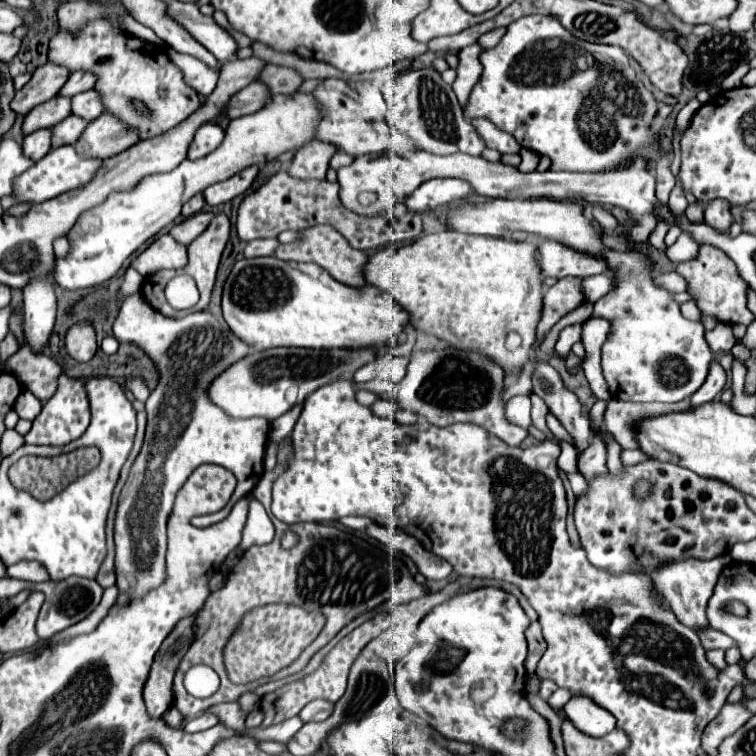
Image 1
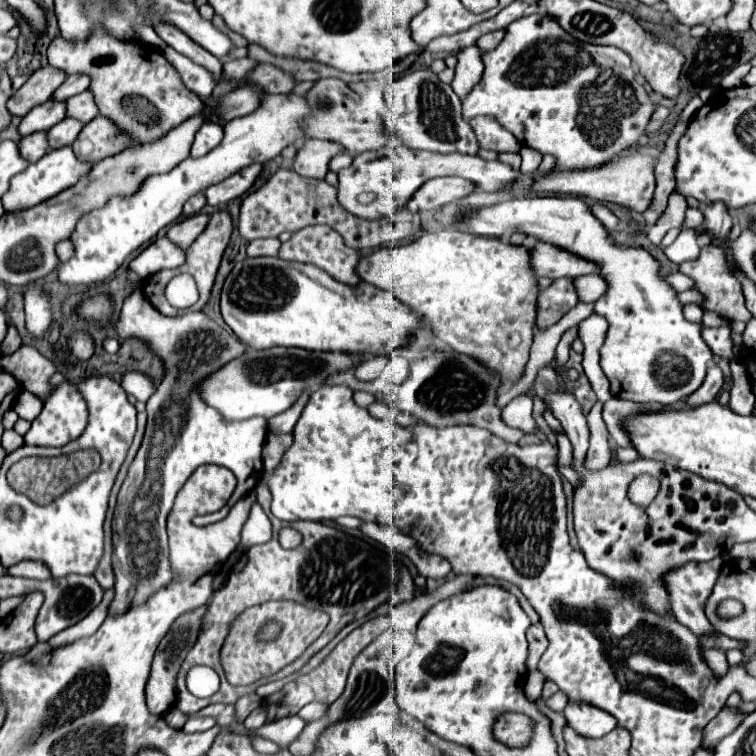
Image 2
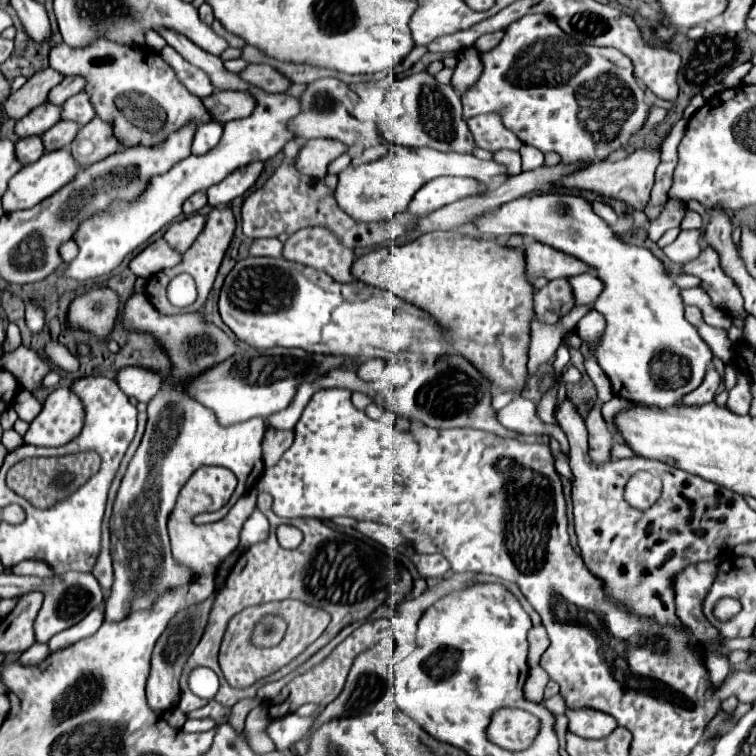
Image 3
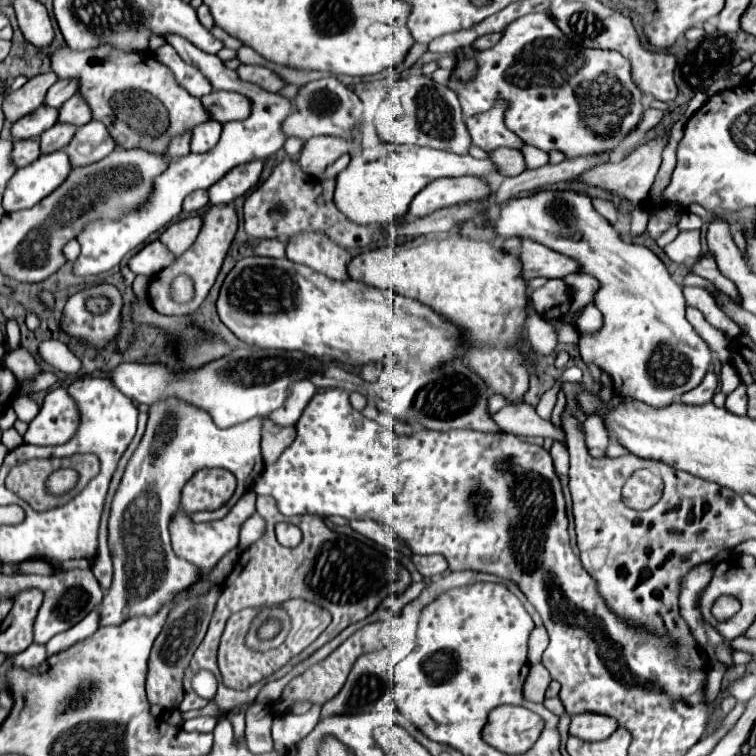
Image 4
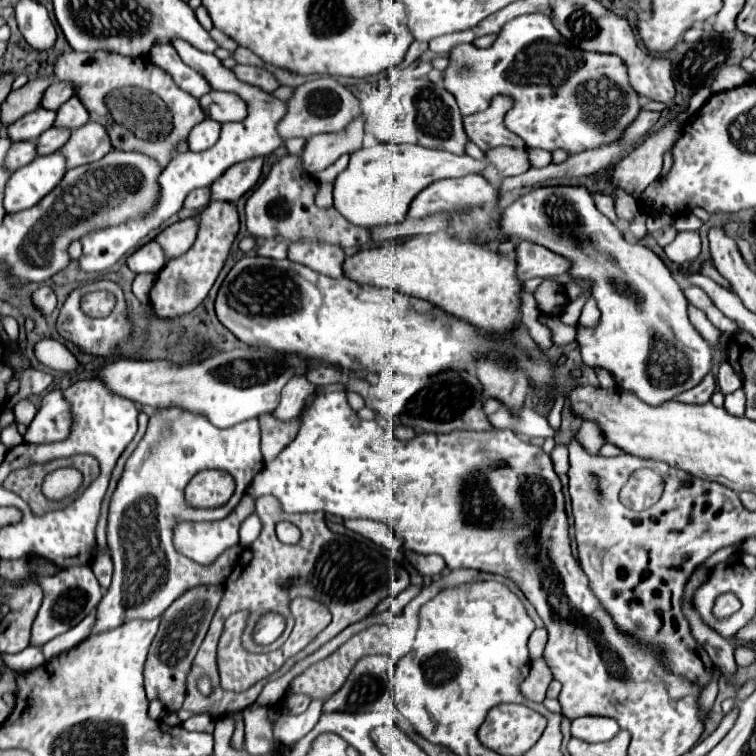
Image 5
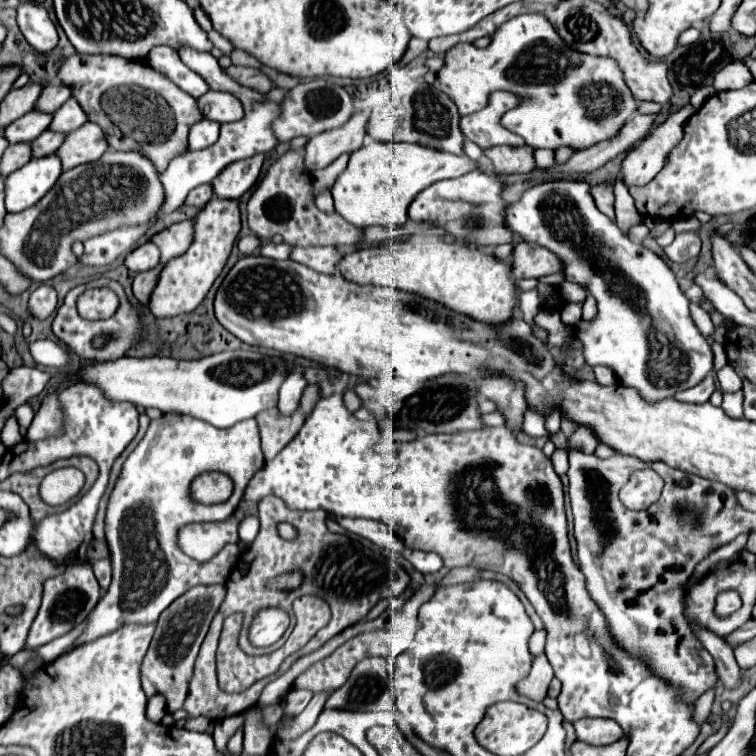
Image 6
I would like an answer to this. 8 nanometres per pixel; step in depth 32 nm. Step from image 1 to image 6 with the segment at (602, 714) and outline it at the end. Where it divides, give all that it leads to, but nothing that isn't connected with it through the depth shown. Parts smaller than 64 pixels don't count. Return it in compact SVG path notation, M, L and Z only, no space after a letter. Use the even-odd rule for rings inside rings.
M582 718L574 724L576 738L586 744L610 744L622 736L622 728L608 718Z

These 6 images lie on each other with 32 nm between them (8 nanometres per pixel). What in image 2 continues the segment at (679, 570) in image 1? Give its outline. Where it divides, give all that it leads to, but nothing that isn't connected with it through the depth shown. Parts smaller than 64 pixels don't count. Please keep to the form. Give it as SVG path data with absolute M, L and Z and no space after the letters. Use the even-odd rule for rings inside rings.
M722 556L708 560L708 562L688 562L688 564L682 564L682 568L672 568L672 572L666 572L662 576L664 588L668 592L668 600L672 604L672 612L676 616L676 620L680 624L688 626L692 632L696 632L696 636L712 632L712 626L708 624L708 618L704 616L704 604L706 604L708 596L712 594L714 582L718 580L718 572L724 562L726 560Z

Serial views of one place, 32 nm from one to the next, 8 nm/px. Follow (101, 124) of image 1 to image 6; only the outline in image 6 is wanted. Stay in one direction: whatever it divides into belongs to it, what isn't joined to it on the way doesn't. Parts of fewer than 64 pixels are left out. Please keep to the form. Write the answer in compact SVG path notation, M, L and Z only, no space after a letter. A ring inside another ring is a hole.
M86 122L84 126L66 136L60 152L56 154L62 158L64 170L70 170L80 164L96 162L106 150L108 150L108 140L102 128L94 122Z

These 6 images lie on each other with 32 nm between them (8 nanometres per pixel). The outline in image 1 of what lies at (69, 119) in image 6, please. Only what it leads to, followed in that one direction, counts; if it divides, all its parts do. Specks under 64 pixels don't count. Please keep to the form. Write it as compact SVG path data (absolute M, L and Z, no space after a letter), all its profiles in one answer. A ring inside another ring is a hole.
M88 90L82 94L76 94L72 98L72 114L84 116L86 120L94 120L104 112L102 96L96 90Z

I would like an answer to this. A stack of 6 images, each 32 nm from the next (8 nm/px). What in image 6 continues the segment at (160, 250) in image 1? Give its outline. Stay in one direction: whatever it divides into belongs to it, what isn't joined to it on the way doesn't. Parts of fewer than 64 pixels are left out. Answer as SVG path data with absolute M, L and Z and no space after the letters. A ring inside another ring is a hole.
M146 242L128 254L124 264L132 272L148 272L160 264L160 250L152 242Z

